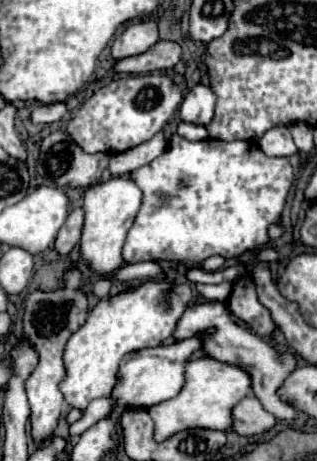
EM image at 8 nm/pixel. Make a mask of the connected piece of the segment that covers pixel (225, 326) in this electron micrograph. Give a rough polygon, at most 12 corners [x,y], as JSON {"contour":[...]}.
{"contour":[[225,303],[189,305],[175,339],[203,335],[203,353],[243,367],[271,415],[295,409],[277,389],[295,357],[239,327]]}

